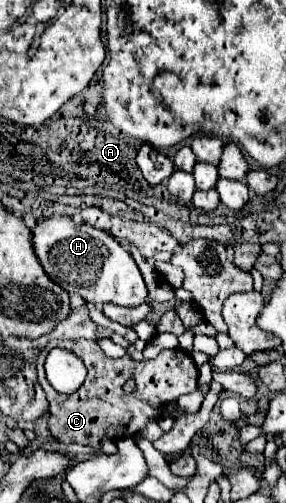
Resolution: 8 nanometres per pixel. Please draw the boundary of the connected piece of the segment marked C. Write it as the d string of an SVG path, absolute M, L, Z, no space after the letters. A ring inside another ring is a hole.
M52 340L48 342L36 362L38 368L38 382L46 392L46 398L50 402L48 414L48 428L52 436L62 444L80 444L96 450L102 454L102 440L118 440L118 438L130 438L136 436L146 428L148 422L158 422L162 416L162 408L166 408L170 402L178 400L184 394L190 394L198 386L198 368L188 352L176 348L176 350L162 350L152 360L136 362L128 356L124 358L108 358L100 346L94 340ZM52 348L66 348L74 352L86 366L88 376L84 384L74 394L60 394L56 392L46 376L44 376L44 354L48 354ZM126 376L132 376L136 380L136 394L126 396L122 392L122 384L126 382Z

